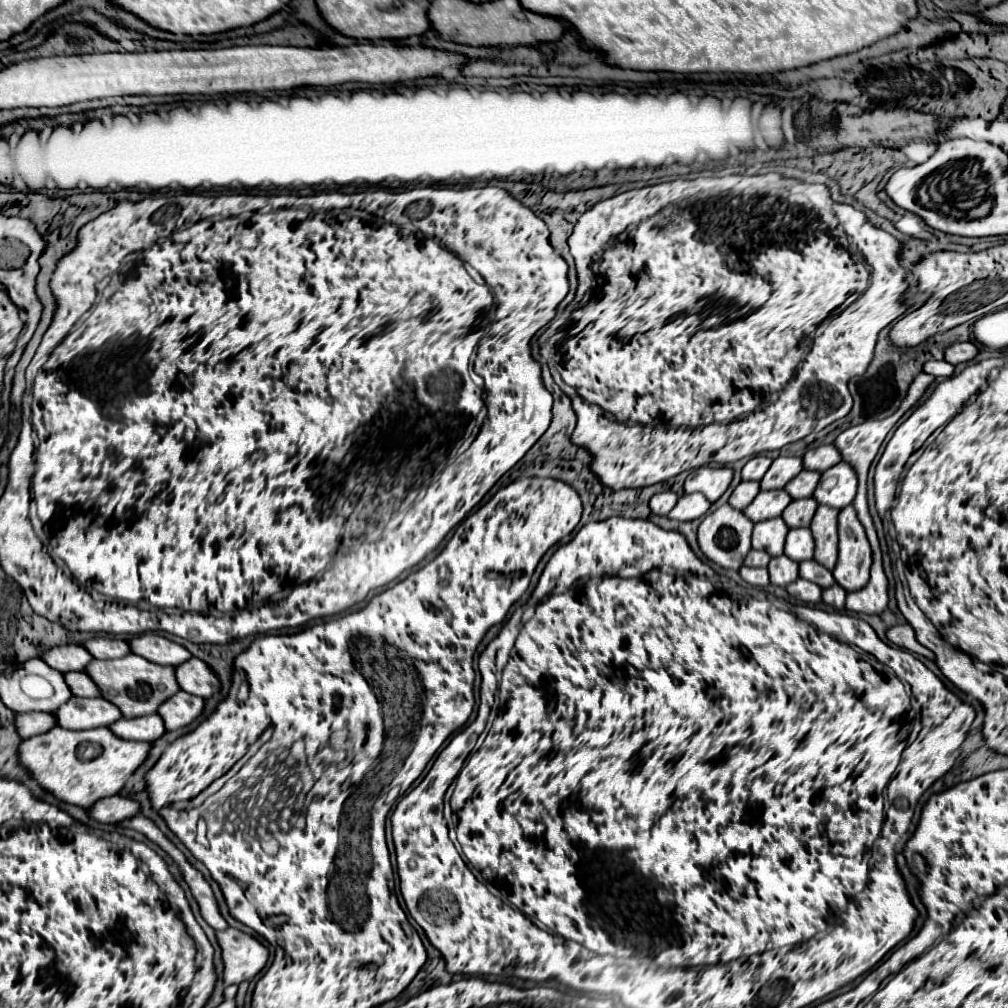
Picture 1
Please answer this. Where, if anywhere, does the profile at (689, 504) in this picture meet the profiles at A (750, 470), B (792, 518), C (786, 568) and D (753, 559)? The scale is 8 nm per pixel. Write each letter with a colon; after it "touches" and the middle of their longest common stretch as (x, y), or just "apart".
A: apart
B: apart
C: apart
D: apart

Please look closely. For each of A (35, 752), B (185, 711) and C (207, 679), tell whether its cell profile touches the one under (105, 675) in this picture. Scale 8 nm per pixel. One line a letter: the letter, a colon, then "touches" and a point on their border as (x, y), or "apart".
A: apart
B: touches (165, 700)
C: touches (176, 679)

